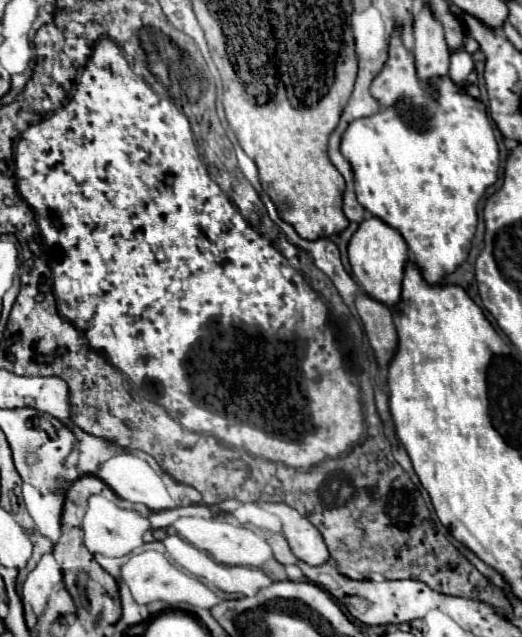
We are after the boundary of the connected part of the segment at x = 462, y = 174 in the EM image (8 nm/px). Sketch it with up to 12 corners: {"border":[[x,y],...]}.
{"border":[[394,27],[380,111],[342,135],[356,197],[428,283],[498,179],[482,99],[426,91]]}

